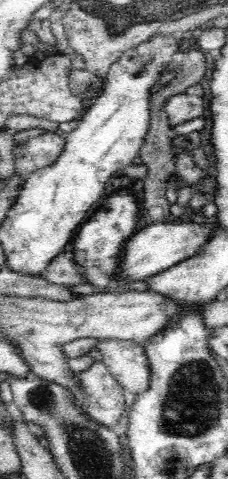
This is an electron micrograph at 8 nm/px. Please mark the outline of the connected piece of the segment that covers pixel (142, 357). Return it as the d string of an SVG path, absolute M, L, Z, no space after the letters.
M98 339L95 349L125 392L138 395L148 387L150 372L143 345L122 339Z

